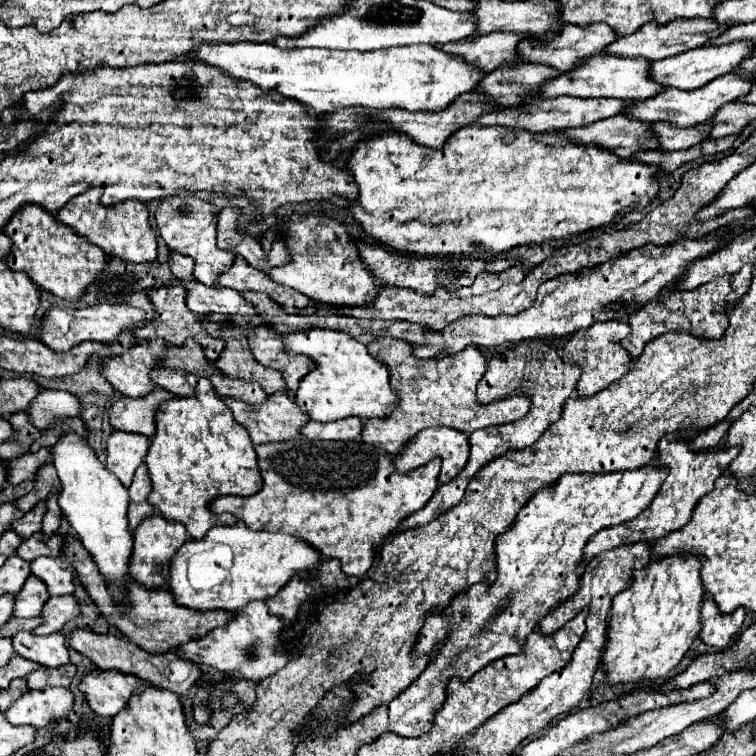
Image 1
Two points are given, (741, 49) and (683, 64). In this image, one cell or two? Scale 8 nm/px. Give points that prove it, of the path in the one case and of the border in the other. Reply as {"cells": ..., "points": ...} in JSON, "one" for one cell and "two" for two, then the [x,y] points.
{"cells":"one","points":[[684,62]]}

